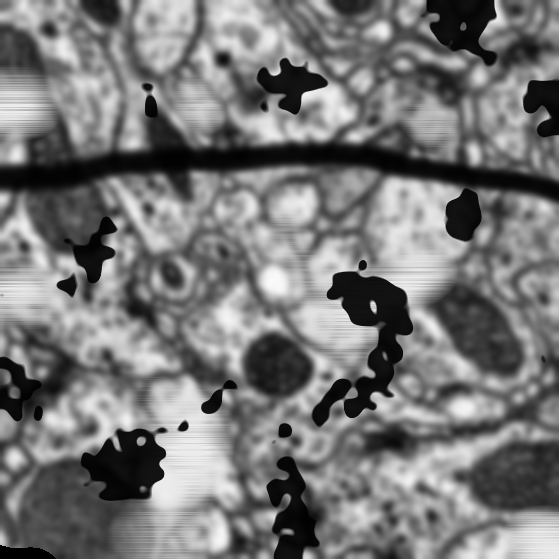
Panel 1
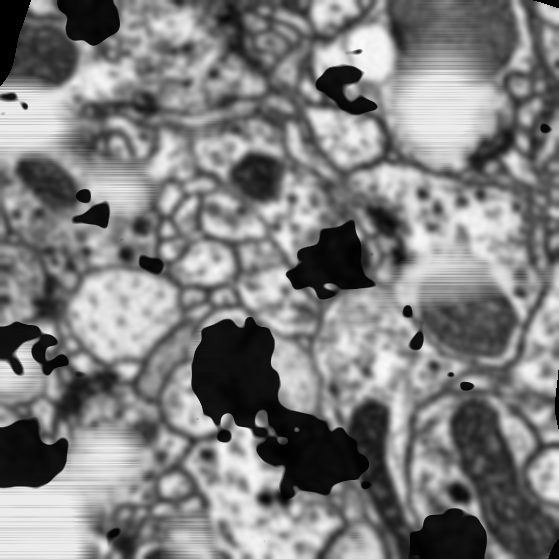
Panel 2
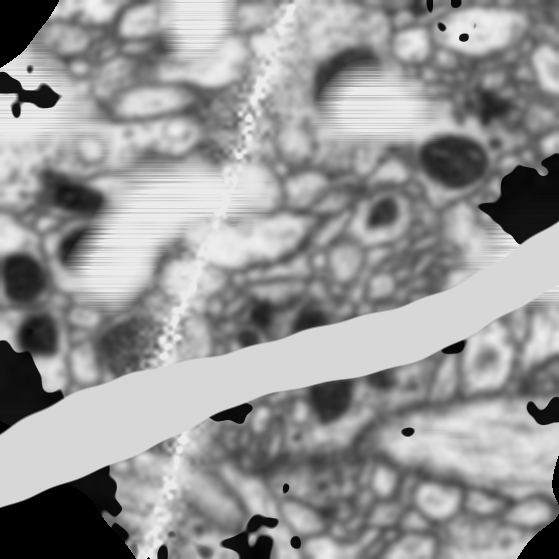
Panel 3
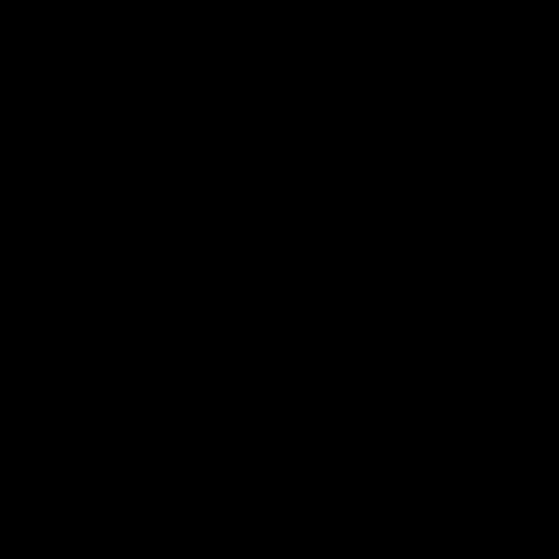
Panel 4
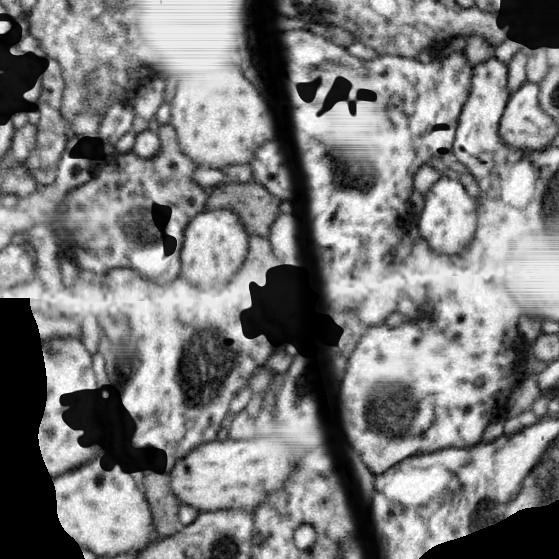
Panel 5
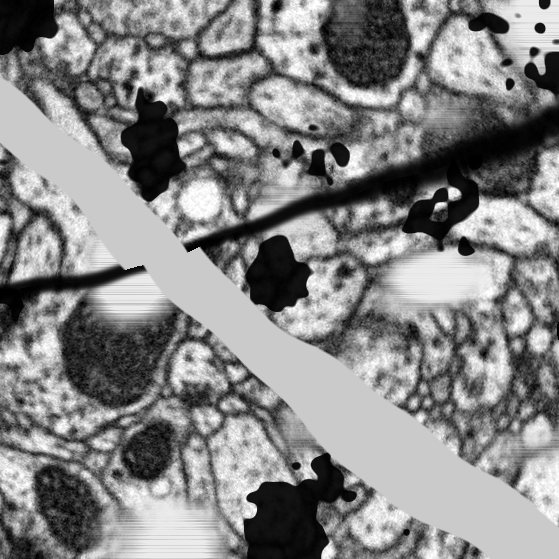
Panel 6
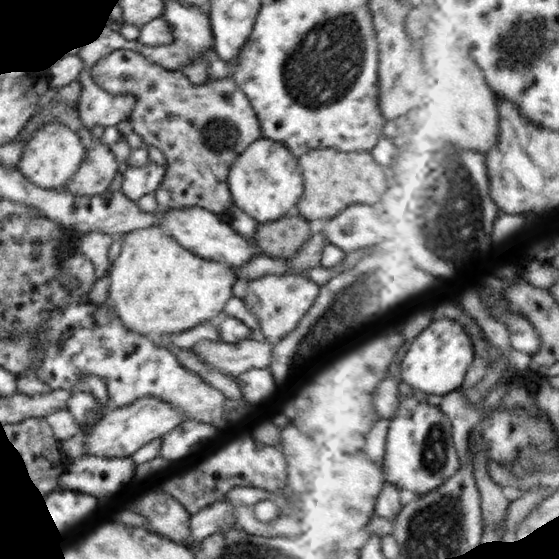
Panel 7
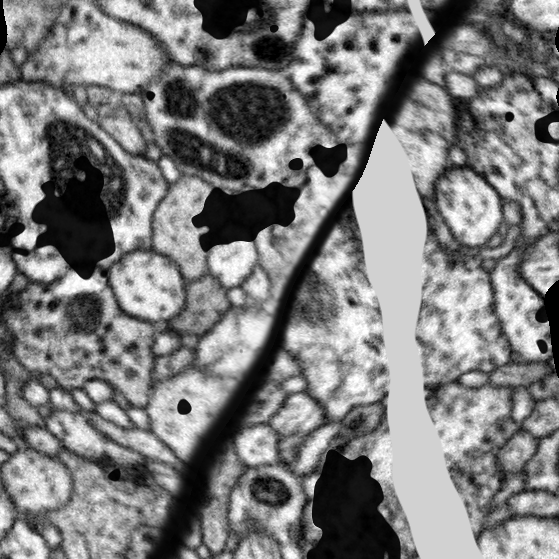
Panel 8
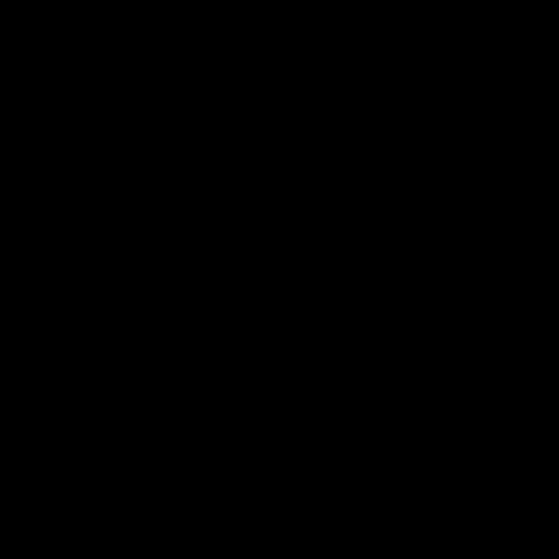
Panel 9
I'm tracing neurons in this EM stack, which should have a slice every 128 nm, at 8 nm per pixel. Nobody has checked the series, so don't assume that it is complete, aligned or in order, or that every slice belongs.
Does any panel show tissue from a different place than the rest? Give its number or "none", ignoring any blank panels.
3

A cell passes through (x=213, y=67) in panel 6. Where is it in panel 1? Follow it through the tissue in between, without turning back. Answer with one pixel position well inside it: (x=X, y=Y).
(x=58, y=155)

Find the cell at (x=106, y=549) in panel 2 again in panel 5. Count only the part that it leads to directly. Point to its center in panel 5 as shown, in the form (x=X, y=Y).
(x=13, y=264)

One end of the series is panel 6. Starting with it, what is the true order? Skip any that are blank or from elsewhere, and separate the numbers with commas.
6, 7, 8, 5, 1, 2

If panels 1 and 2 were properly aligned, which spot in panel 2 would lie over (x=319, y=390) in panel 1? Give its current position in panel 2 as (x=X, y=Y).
(x=216, y=152)

